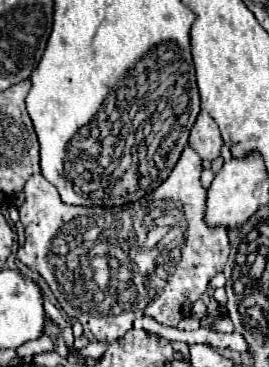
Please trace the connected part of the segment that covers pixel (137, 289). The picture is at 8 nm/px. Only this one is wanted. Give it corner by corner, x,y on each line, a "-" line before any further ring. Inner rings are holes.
191,145
185,147
171,175
135,203
121,207
73,207
59,199
55,185
51,185
41,173
35,173
23,193
25,203
19,207
21,223
25,227
25,245
19,247
17,259
29,269
35,269
49,283
53,295
63,305
69,317
75,317
83,325
83,333
89,341
117,341
131,329
137,311
143,315
147,305
153,301
153,317
169,327
175,327
183,317
191,315
191,307
203,297
207,283
219,271
223,271
229,257
227,227
209,227
205,223
205,195
201,187
201,157
-
99,257
107,259
107,283
97,281
95,261

